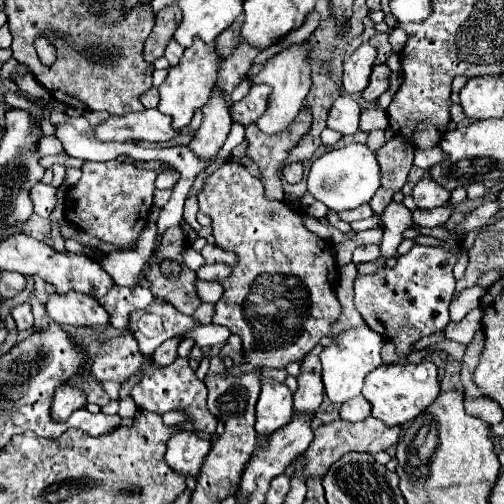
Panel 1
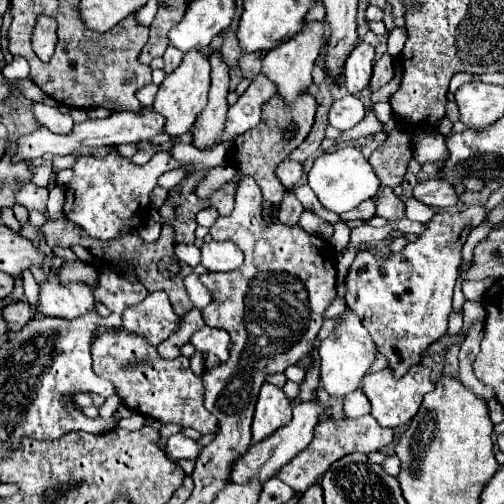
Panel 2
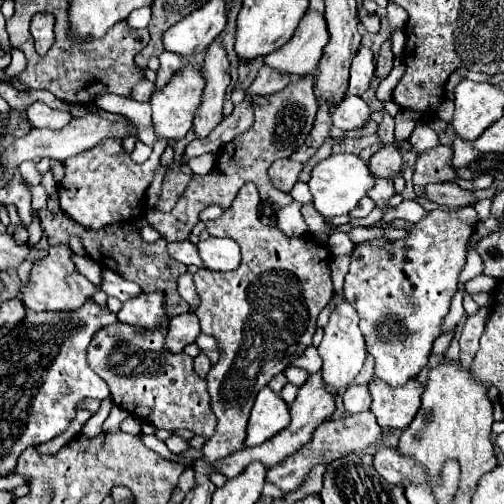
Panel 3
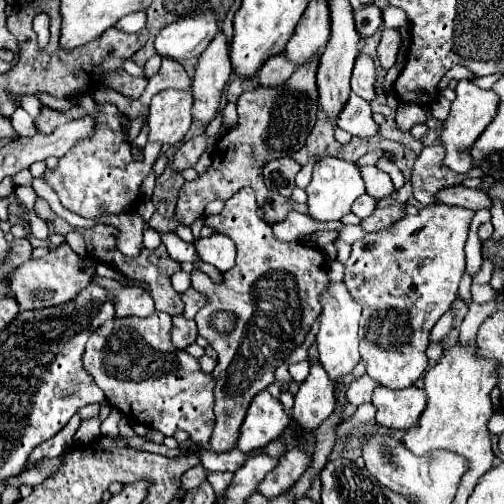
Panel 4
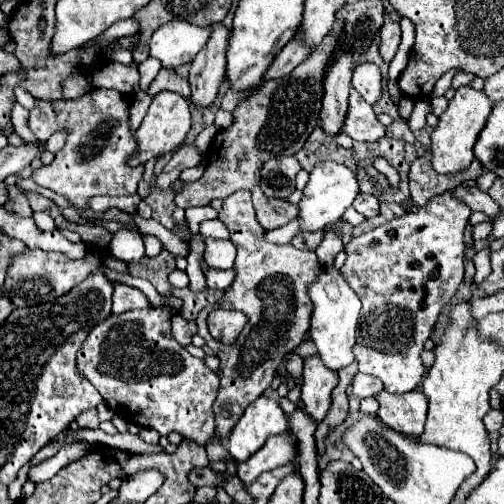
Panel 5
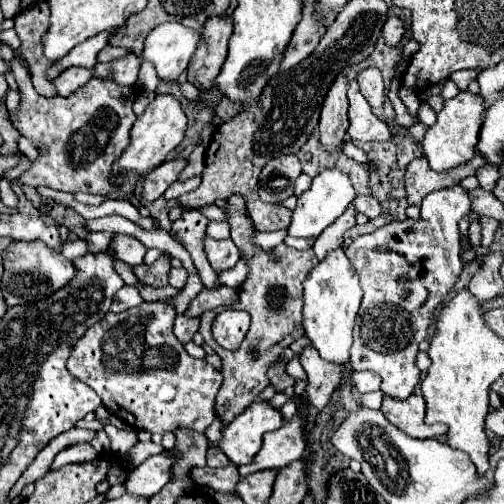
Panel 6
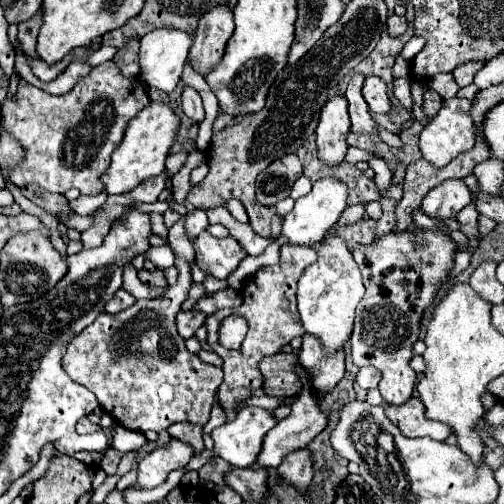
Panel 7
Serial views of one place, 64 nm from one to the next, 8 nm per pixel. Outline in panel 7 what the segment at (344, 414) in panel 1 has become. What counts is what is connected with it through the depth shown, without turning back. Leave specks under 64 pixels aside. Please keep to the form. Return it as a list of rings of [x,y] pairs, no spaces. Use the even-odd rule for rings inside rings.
[[[366,366],[366,368],[360,368],[360,372],[356,374],[356,382],[360,388],[364,390],[372,390],[372,388],[378,388],[378,382],[380,382],[380,372],[372,366]]]

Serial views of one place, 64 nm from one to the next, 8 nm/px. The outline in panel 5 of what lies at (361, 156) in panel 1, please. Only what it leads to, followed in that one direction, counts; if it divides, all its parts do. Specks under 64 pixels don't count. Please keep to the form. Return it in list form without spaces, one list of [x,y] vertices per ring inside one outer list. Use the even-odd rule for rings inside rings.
[[[320,162],[310,172],[310,180],[302,192],[304,198],[298,204],[302,216],[302,232],[324,230],[326,224],[340,220],[342,214],[352,206],[354,198],[360,194],[360,182],[348,166],[338,162]]]

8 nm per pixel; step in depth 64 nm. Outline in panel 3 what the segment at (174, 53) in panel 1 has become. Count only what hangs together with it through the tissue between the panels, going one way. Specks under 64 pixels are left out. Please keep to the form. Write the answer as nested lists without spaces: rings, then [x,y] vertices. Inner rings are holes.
[[[164,52],[160,56],[160,70],[158,70],[158,80],[156,80],[156,88],[162,88],[176,70],[182,68],[182,58],[178,58],[174,52]]]

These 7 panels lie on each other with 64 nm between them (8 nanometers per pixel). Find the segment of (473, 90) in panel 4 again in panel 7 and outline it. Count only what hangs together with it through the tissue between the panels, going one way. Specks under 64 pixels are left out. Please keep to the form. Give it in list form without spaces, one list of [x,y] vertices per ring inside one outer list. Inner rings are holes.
[[[454,96],[454,98],[450,98],[450,100],[444,100],[440,112],[430,120],[428,126],[424,126],[424,130],[422,130],[422,134],[420,134],[420,144],[418,144],[418,146],[420,146],[420,150],[422,150],[422,156],[424,156],[432,166],[444,168],[444,166],[448,166],[450,160],[454,160],[458,154],[472,150],[472,146],[476,144],[476,138],[474,138],[476,122],[472,120],[470,110],[472,110],[472,100]]]

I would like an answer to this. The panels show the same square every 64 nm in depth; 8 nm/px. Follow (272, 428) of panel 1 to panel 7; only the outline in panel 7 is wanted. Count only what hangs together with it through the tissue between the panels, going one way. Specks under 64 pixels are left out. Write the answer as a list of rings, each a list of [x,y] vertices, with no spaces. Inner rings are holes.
[[[242,406],[234,420],[212,432],[214,454],[236,468],[250,468],[262,450],[262,440],[278,424],[276,416],[260,406]]]

